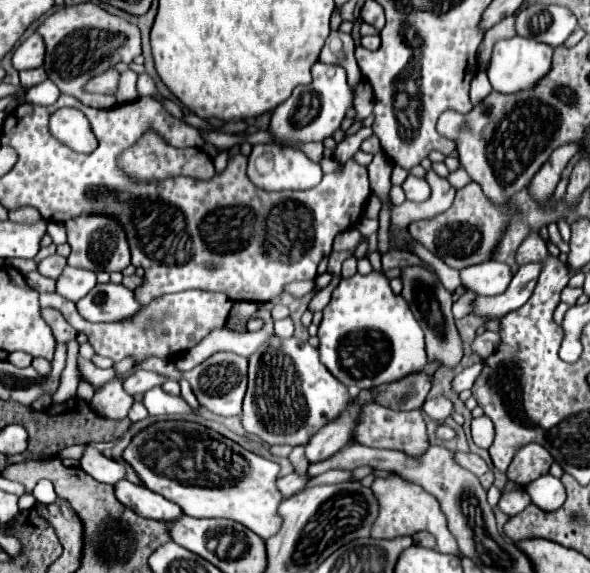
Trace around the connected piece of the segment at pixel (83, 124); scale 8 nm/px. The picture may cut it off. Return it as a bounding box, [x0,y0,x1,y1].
[50,108,98,152]

